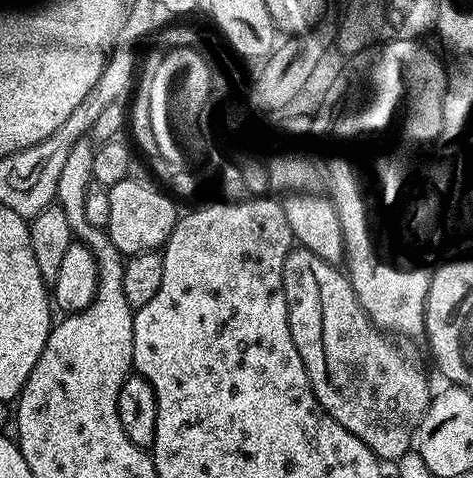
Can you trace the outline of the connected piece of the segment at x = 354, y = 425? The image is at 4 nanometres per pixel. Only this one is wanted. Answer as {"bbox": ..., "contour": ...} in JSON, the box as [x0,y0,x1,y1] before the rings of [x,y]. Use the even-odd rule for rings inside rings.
{"bbox":[283,245,431,459],"contour":[[[294,245],[283,260],[283,292],[287,300],[287,316],[295,348],[305,365],[309,383],[318,404],[347,432],[351,432],[378,459],[399,459],[415,442],[417,425],[431,401],[431,389],[425,370],[396,346],[394,339],[380,330],[359,304],[353,286],[332,262],[315,256],[305,246]]]}

